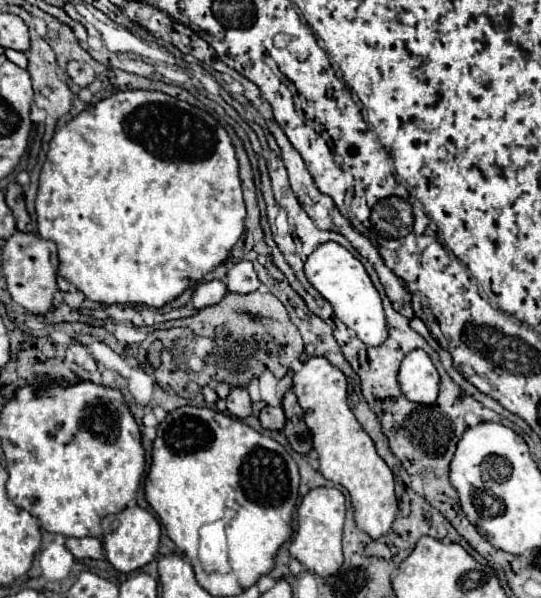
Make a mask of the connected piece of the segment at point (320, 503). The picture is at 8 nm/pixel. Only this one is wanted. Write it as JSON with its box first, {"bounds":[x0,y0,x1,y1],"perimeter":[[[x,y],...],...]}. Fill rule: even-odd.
{"bounds":[290,487,346,577],"perimeter":[[[336,487],[310,489],[302,497],[296,513],[298,513],[298,527],[292,535],[290,557],[298,559],[308,571],[316,573],[318,577],[334,575],[344,563],[344,557],[342,557],[342,525],[344,525],[344,513],[346,513],[344,495]]]}

